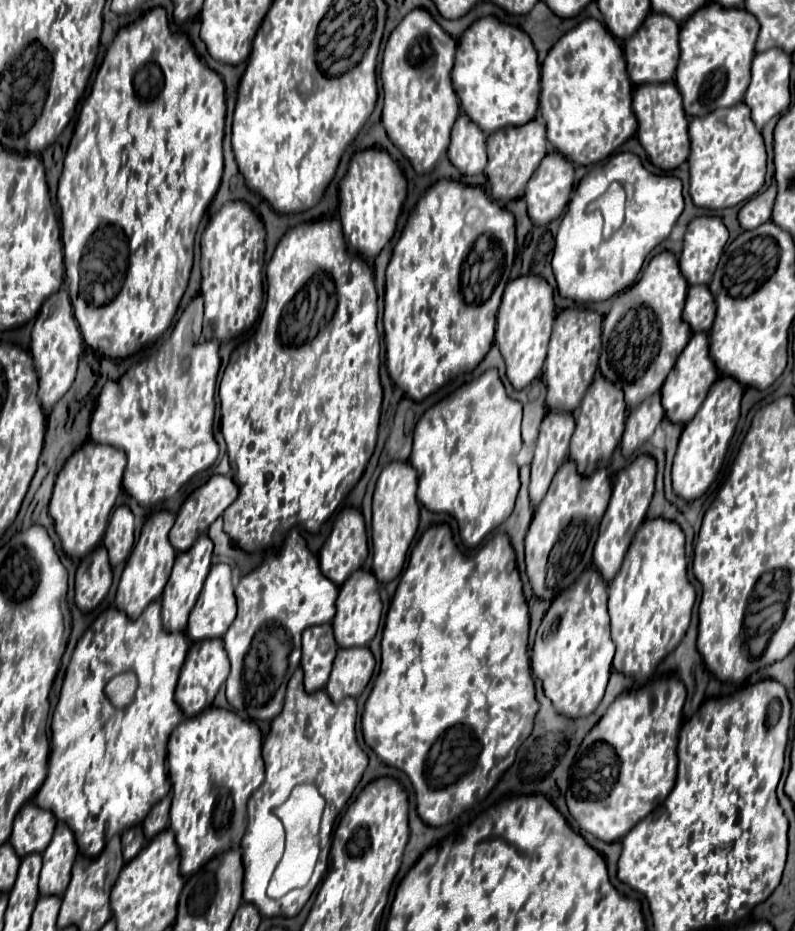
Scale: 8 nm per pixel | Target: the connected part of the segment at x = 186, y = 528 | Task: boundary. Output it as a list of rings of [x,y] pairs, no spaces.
[[[213,475],[203,487],[199,487],[197,491],[193,491],[187,501],[181,505],[179,515],[175,519],[175,525],[169,533],[169,541],[173,543],[173,547],[177,551],[189,551],[191,545],[195,543],[195,539],[201,533],[207,533],[209,525],[237,499],[237,485],[233,483],[231,477],[223,477],[223,475]]]

